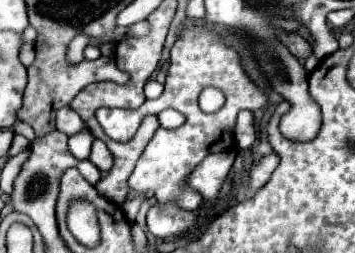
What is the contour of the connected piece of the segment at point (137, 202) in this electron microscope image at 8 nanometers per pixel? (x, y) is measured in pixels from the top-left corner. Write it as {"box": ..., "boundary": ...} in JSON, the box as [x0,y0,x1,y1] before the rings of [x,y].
{"box":[121,196,147,222],"boundary":[[[143,196],[143,198],[135,198],[135,200],[127,200],[127,202],[121,206],[129,222],[135,222],[135,216],[137,216],[137,212],[139,212],[139,206],[141,206],[141,202],[143,202],[145,198],[147,198],[147,196]]]}

